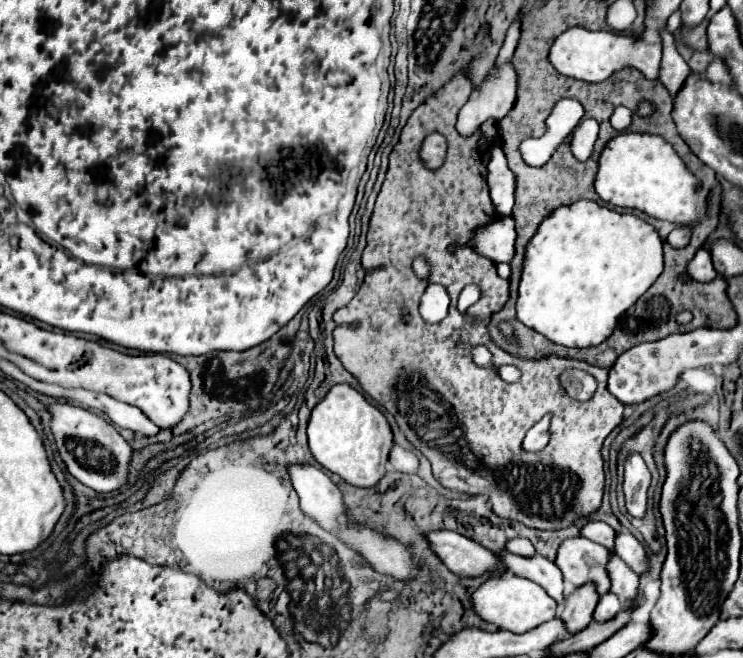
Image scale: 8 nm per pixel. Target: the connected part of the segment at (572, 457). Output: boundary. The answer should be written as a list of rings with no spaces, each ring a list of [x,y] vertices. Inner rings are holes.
[[[457,74],[435,96],[427,98],[427,102],[423,102],[411,114],[405,128],[401,130],[401,138],[389,154],[389,170],[369,222],[367,246],[361,258],[361,264],[365,268],[363,286],[345,308],[339,308],[335,312],[335,354],[343,362],[343,366],[359,380],[361,388],[379,406],[385,404],[385,410],[395,416],[405,438],[431,462],[433,476],[439,484],[451,490],[467,492],[471,496],[487,494],[493,502],[493,512],[501,518],[517,520],[529,528],[559,530],[573,524],[573,520],[577,520],[579,516],[589,516],[601,506],[605,486],[601,444],[607,434],[617,424],[621,424],[625,406],[609,394],[605,368],[556,355],[547,355],[543,360],[535,362],[521,360],[519,356],[513,356],[496,346],[489,338],[487,324],[491,316],[505,306],[509,298],[509,282],[497,276],[495,264],[491,260],[481,258],[467,246],[473,228],[497,218],[487,188],[487,162],[491,158],[491,146],[483,140],[481,132],[471,138],[463,138],[455,130],[457,114],[461,110],[461,104],[467,102],[471,90],[471,82],[463,74]],[[429,132],[441,132],[449,144],[447,160],[435,172],[427,170],[419,160],[421,142]],[[457,202],[461,202],[463,206],[463,226],[457,226]],[[451,244],[455,244],[455,252],[449,250]],[[419,254],[427,256],[427,260],[431,262],[429,282],[419,280],[413,274],[411,262]],[[429,284],[443,284],[451,300],[447,318],[437,324],[427,324],[419,314],[419,300]],[[467,284],[477,284],[481,290],[481,298],[467,310],[467,314],[461,314],[457,310],[457,298]],[[475,318],[479,318],[479,324],[473,324]],[[477,345],[485,345],[491,350],[495,366],[513,364],[521,368],[521,380],[515,384],[507,384],[499,378],[497,370],[475,366],[471,360],[471,351]],[[565,368],[581,368],[595,376],[599,388],[591,400],[577,402],[563,392],[563,388],[557,384],[557,376]],[[545,414],[551,414],[549,444],[541,452],[523,450],[521,442],[525,438],[525,432]]]

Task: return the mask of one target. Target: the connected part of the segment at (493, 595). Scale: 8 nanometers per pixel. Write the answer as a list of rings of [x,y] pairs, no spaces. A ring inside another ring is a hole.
[[[497,574],[495,578],[483,582],[471,594],[471,606],[481,620],[495,624],[499,630],[511,630],[515,634],[533,630],[557,614],[557,602],[539,584],[517,574]]]

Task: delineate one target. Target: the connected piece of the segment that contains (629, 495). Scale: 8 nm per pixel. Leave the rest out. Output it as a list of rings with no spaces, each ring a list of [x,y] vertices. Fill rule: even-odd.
[[[629,454],[625,458],[625,506],[629,516],[643,518],[647,510],[647,490],[651,484],[651,474],[639,454]]]

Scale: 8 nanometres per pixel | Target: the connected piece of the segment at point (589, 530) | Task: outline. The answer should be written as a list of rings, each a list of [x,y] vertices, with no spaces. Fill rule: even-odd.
[[[587,522],[581,528],[581,536],[591,542],[597,542],[609,550],[615,546],[615,530],[605,522]]]

